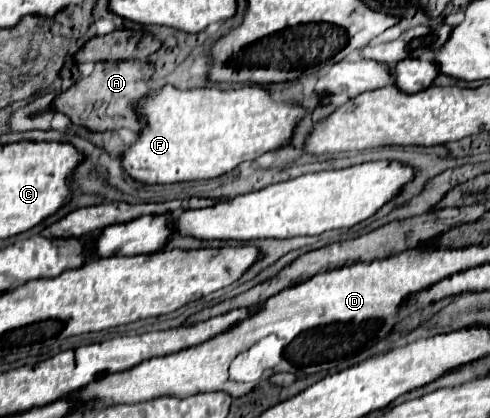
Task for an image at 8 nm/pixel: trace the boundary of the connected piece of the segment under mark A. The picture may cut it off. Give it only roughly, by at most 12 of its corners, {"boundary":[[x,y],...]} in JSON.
{"boundary":[[98,62],[50,104],[92,132],[140,132],[154,68]]}

